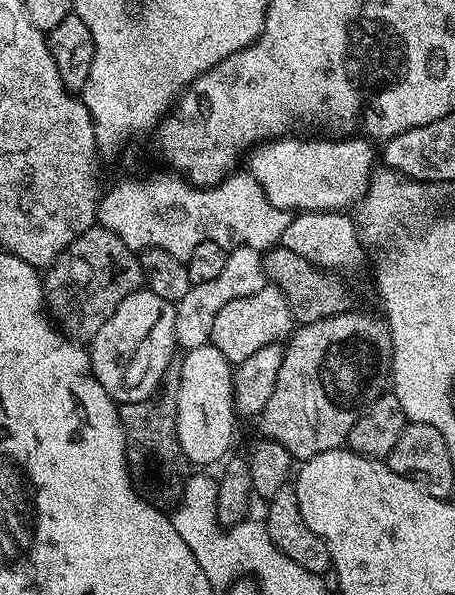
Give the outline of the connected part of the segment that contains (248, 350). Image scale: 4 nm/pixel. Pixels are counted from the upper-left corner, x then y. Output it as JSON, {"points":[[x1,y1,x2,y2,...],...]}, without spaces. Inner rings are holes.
{"points":[[266,284,259,288,259,292,231,300,231,304,222,308,219,316,215,316,215,324,211,324,209,342,219,348,226,362,236,364,247,360,247,356,252,356,258,348,267,348,267,344,288,339,294,329,293,313,289,311,285,293,272,284]]}

